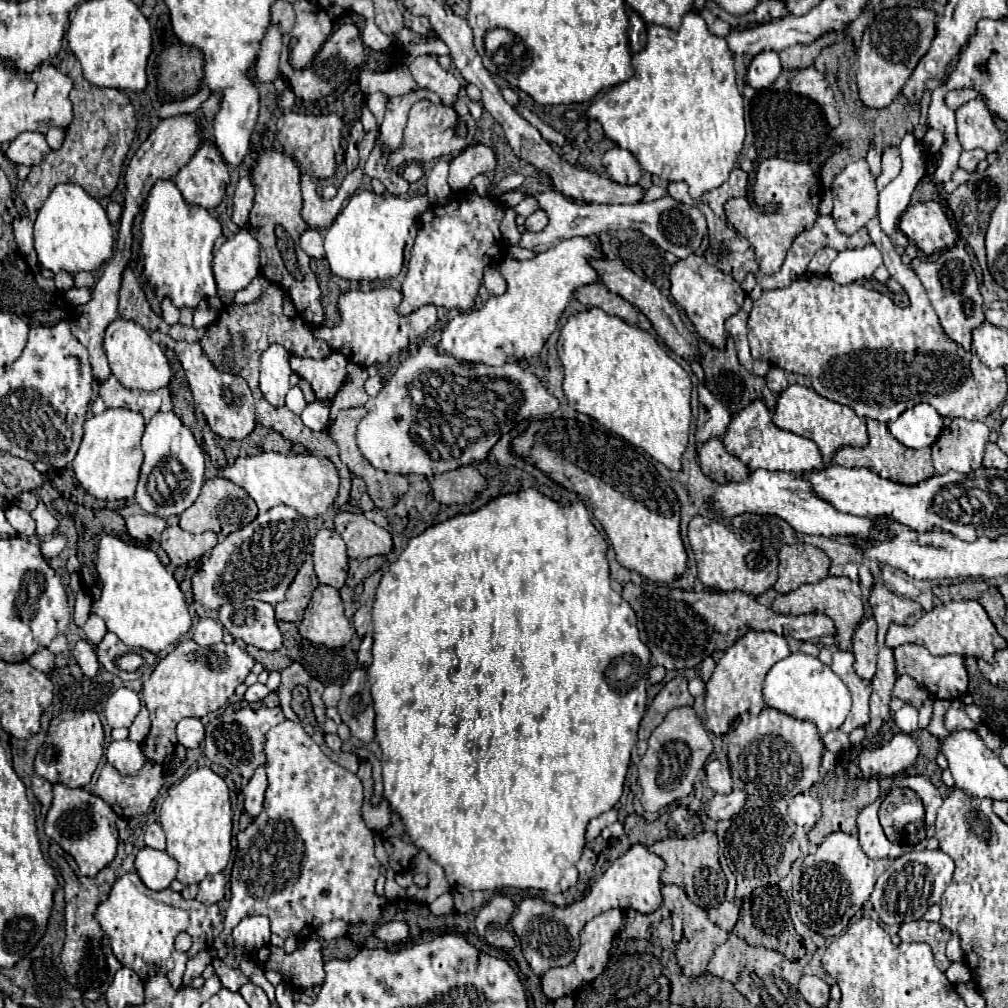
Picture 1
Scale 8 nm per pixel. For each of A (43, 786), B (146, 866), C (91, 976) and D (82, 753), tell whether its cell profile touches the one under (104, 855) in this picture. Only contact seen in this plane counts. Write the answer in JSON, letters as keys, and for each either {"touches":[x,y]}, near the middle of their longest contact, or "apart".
{"A":{"touches":[52,797]},"B":"apart","C":{"touches":[75,861]},"D":{"touches":[67,785]}}

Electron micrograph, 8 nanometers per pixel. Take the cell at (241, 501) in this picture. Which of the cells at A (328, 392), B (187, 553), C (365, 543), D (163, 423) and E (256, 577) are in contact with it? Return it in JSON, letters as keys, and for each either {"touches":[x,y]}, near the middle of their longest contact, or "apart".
{"A":"apart","B":{"touches":[199,533]},"C":"apart","D":{"touches":[195,500]},"E":{"touches":[241,527]}}

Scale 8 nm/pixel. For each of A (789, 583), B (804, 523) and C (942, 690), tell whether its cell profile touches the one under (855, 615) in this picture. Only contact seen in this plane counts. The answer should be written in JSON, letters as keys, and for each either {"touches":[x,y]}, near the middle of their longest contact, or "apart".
{"A":{"touches":[803,584]},"B":"apart","C":"apart"}

